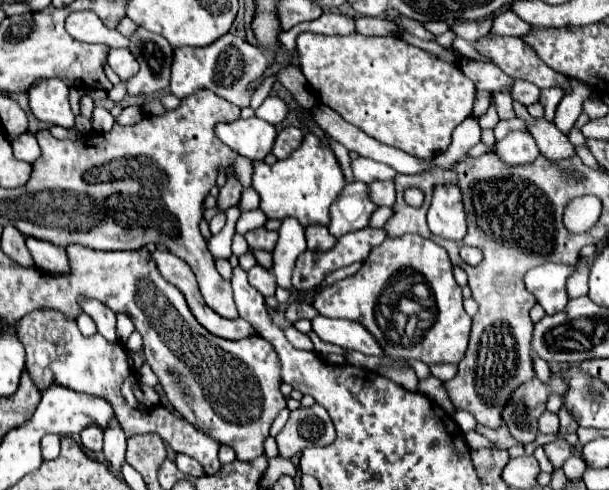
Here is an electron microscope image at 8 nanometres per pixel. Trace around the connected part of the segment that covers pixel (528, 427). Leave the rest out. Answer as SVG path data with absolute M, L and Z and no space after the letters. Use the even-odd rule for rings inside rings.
M551 376L549 384L543 384L537 378L529 380L515 392L515 396L511 396L511 404L503 410L503 420L513 438L523 444L537 438L537 420L545 410L547 396L553 392L563 394L563 380L555 380L555 376Z

